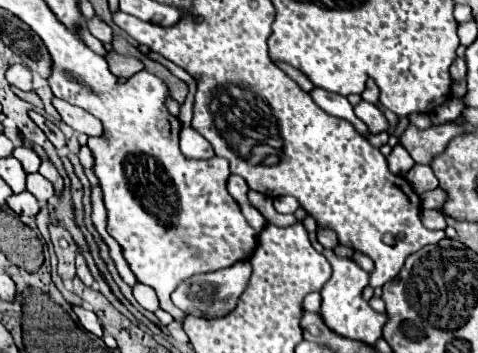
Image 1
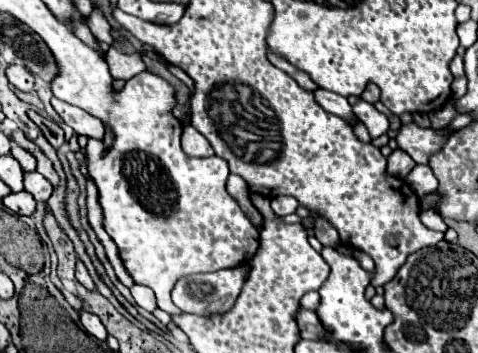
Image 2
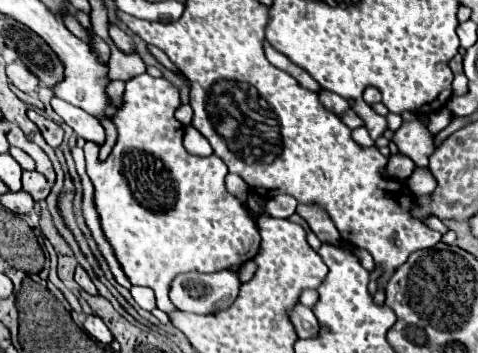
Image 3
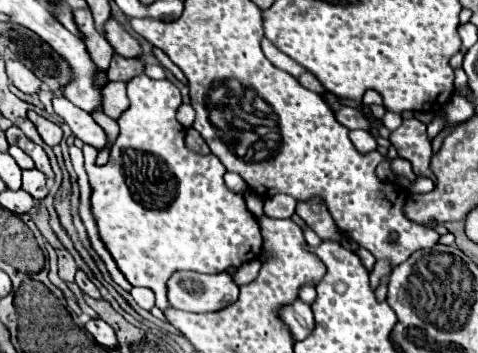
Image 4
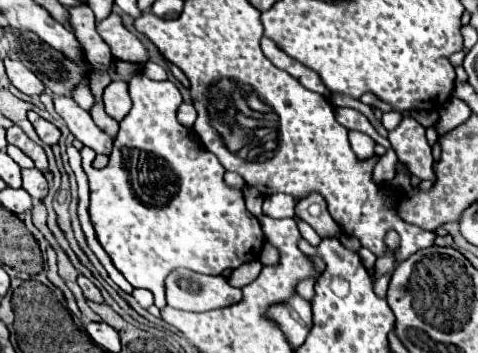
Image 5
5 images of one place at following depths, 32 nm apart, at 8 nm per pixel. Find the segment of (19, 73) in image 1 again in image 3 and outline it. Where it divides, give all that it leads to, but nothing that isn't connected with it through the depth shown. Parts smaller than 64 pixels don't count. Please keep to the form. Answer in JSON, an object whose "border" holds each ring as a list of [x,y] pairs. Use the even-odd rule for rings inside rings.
{"border":[[[8,64],[8,66],[6,66],[6,74],[8,74],[10,82],[12,82],[18,90],[22,90],[22,92],[26,92],[26,94],[36,92],[36,88],[38,88],[38,78],[36,78],[32,72],[28,72],[28,68],[24,68],[24,64]]]}

